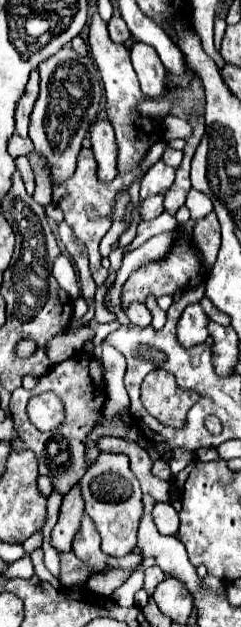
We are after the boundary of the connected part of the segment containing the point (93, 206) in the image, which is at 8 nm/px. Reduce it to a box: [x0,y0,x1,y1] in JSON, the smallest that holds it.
[52,149,141,285]

